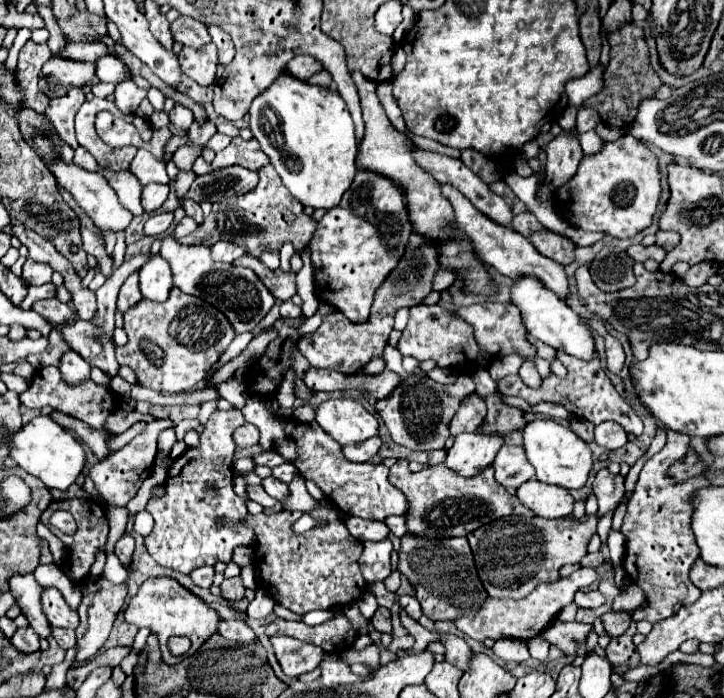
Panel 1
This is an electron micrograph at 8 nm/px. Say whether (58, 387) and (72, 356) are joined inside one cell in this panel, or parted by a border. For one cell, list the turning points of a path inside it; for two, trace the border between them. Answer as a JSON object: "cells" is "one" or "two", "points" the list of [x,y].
{"cells":"two","points":[[60,366],[60,374],[63,379],[67,383],[72,384],[72,386],[76,386],[77,383],[85,383],[86,380],[90,379]]}

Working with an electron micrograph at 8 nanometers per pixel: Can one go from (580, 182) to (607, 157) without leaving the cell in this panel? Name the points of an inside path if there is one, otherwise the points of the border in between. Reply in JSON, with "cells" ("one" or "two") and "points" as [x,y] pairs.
{"cells":"one","points":[[593,168]]}

